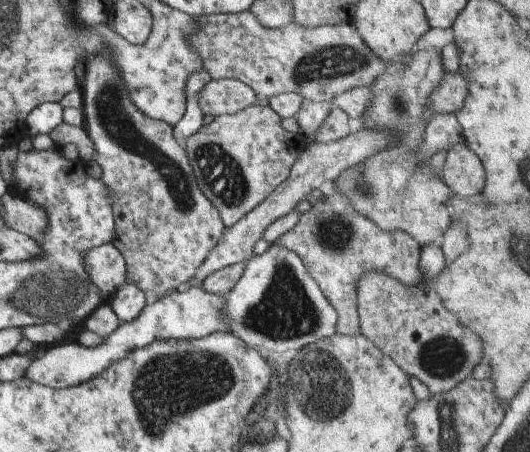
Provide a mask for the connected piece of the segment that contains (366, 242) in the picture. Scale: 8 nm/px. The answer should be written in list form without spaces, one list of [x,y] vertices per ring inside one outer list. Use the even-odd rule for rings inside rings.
[[[334,183],[328,184],[325,188],[324,192],[329,192],[330,194],[325,199],[317,199],[317,203],[312,205],[313,207],[307,213],[301,214],[296,227],[276,239],[273,244],[277,243],[277,245],[293,251],[301,258],[305,269],[309,271],[309,275],[319,285],[321,293],[331,301],[331,305],[339,313],[337,334],[361,335],[356,298],[359,279],[365,277],[367,273],[379,271],[379,273],[385,273],[385,275],[397,279],[400,285],[417,286],[417,283],[423,279],[423,273],[421,273],[421,267],[419,267],[421,265],[420,245],[403,231],[387,233],[383,229],[379,229],[371,219],[367,219],[367,217],[363,217],[363,215],[355,211],[353,205],[345,199],[345,195],[341,191],[337,193],[337,190],[334,189]]]

